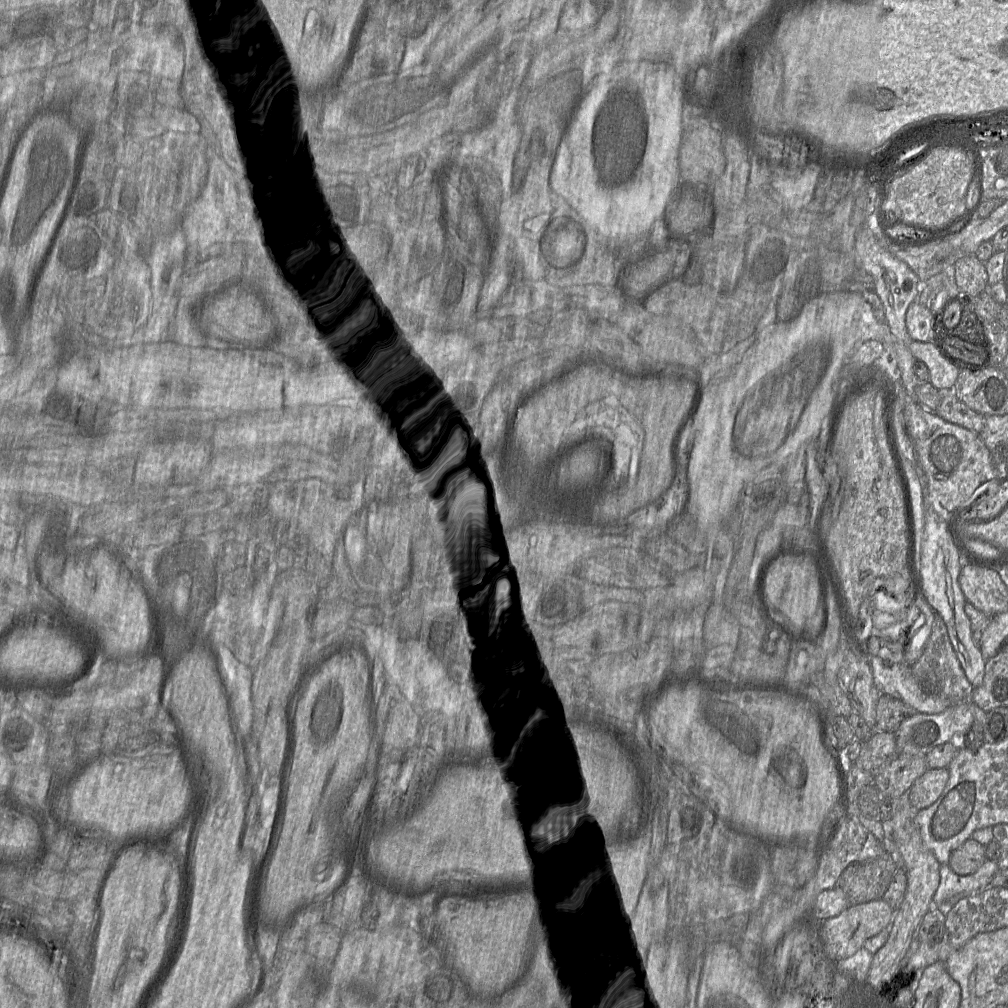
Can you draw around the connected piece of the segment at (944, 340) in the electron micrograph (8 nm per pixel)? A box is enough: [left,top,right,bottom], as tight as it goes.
[935,296,994,371]

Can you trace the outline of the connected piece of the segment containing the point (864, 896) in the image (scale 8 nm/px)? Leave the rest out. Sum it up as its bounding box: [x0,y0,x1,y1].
[836,856,897,905]

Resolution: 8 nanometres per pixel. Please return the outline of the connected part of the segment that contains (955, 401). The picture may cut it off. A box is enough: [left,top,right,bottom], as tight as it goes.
[936,391,985,434]

